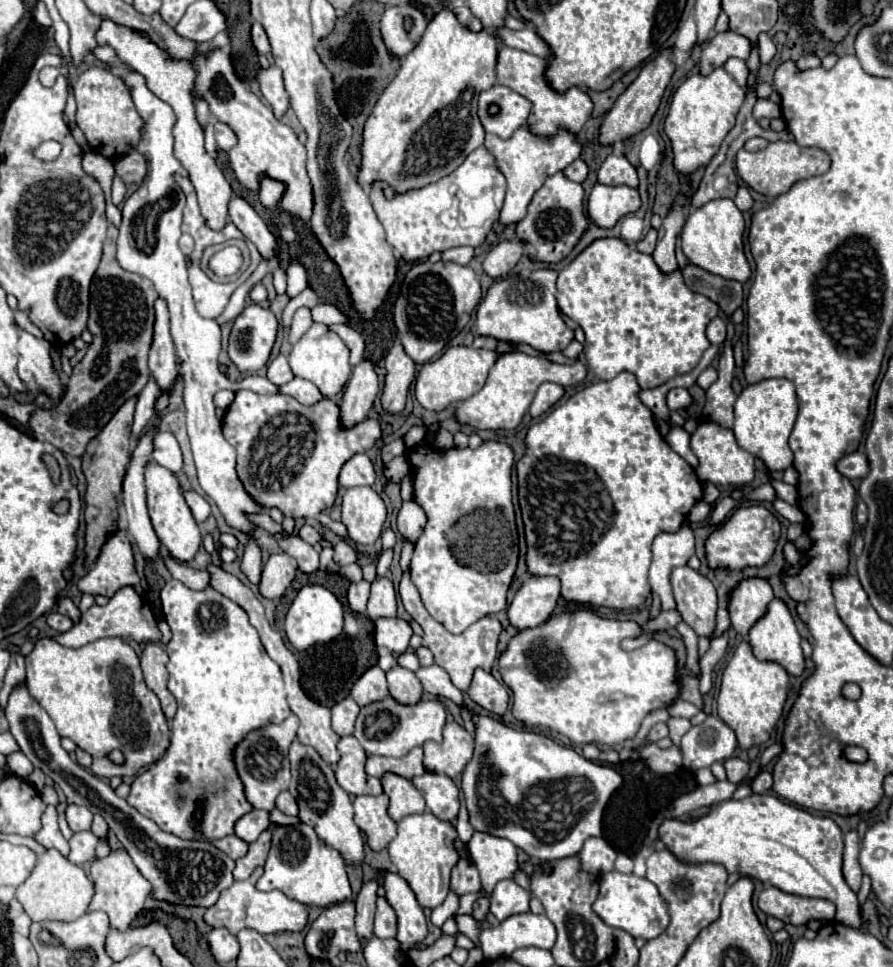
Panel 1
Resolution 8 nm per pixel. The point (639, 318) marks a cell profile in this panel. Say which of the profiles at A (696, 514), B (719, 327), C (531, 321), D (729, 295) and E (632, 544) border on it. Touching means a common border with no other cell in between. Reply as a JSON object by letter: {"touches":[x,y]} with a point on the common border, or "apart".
{"A":"apart","B":{"touches":[706,328]},"C":{"touches":[555,293]},"D":{"touches":[698,292]},"E":{"touches":[619,373]}}

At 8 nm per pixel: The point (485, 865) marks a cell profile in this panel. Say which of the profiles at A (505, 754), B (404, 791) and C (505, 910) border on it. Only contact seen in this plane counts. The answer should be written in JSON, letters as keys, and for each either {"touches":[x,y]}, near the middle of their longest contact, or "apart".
{"A":{"touches":[500,837]},"B":"apart","C":{"touches":[497,883]}}

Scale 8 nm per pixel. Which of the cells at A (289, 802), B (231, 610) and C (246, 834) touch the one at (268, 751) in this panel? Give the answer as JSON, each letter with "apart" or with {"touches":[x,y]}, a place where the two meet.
{"A":{"touches":[278,795]},"B":{"touches":[234,762]},"C":{"touches":[262,809]}}

